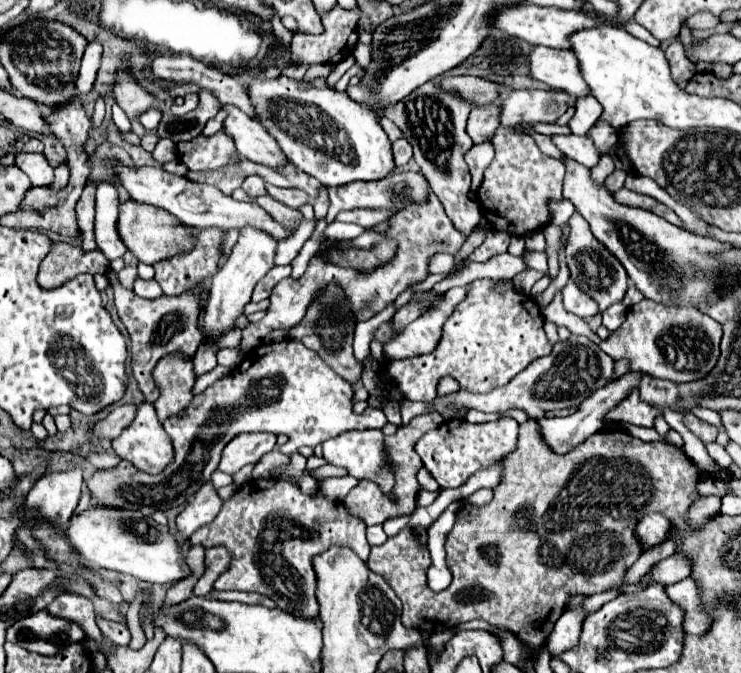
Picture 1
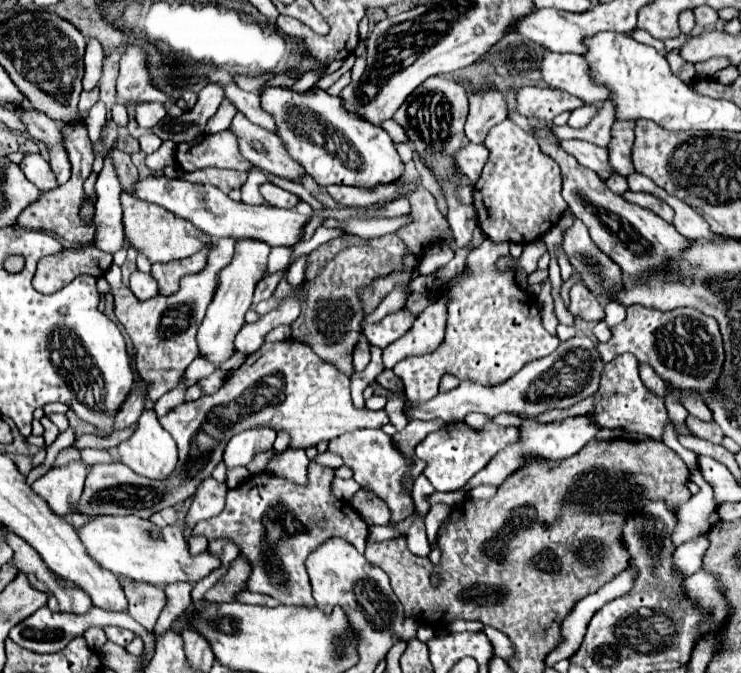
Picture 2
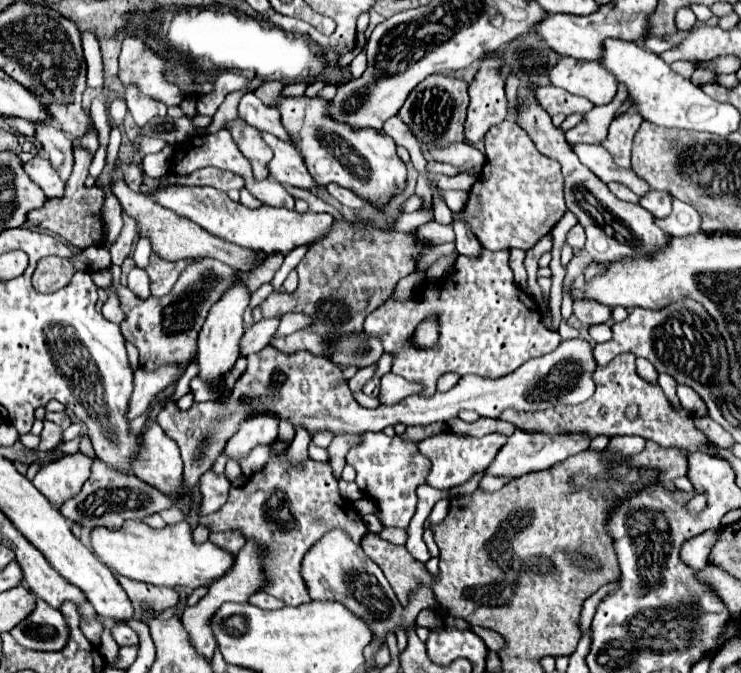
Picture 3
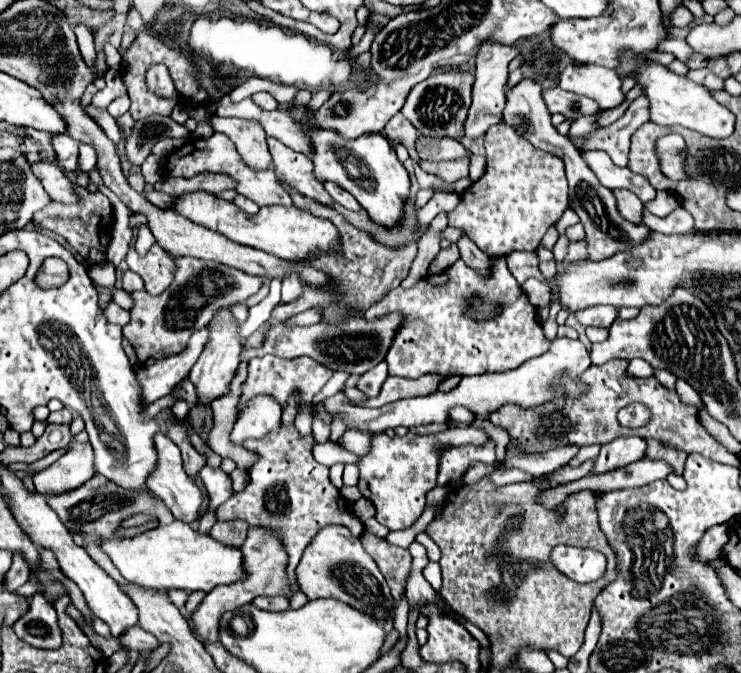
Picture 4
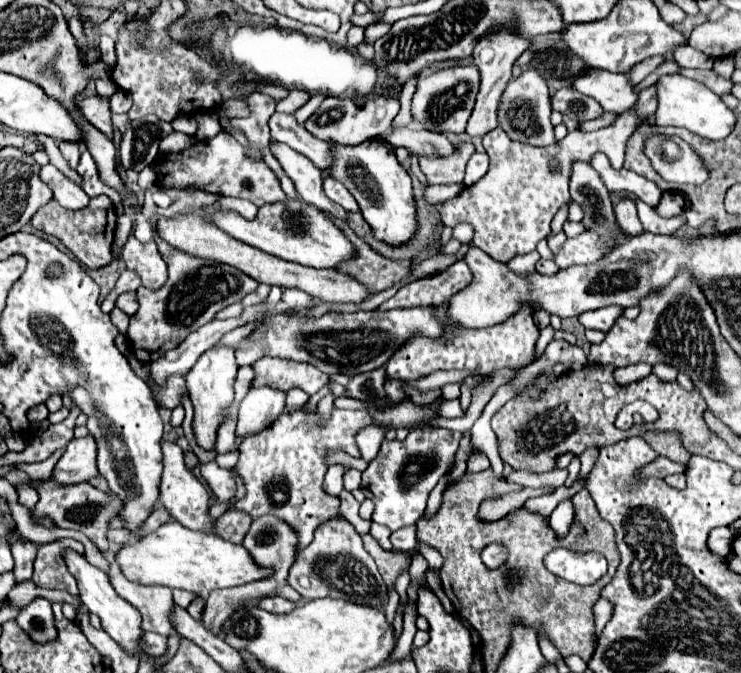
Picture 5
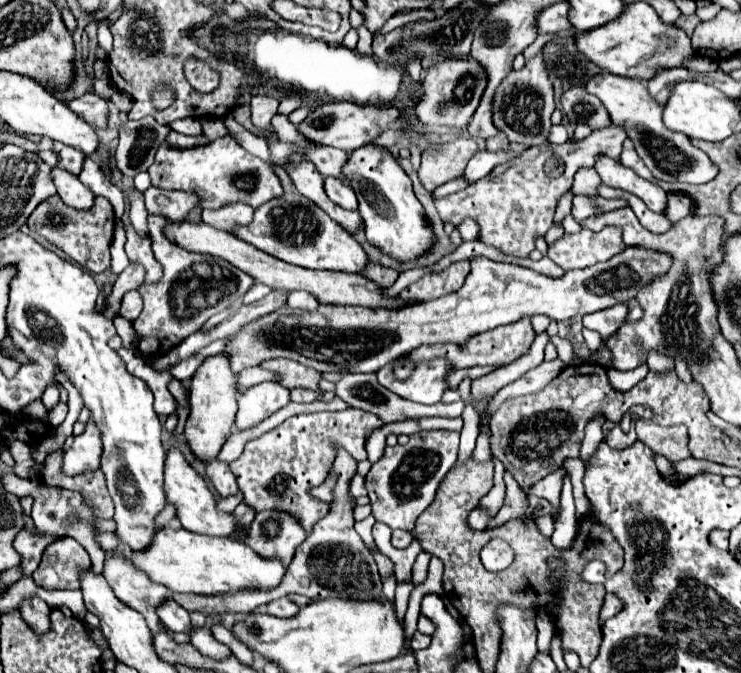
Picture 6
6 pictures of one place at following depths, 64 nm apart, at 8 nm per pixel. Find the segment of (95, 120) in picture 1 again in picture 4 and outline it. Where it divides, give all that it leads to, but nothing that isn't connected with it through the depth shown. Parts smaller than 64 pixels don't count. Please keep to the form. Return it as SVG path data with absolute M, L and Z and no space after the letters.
M80 146L80 160L78 160L78 168L84 174L90 174L96 166L96 156L94 156L94 148L88 146Z

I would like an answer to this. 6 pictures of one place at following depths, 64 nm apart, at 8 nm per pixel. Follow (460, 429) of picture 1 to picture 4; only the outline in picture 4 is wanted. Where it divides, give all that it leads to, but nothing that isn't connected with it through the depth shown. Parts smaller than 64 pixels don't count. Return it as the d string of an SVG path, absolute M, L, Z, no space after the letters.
M490 440L490 444L486 446L460 446L460 448L448 448L442 454L440 460L440 472L438 472L438 486L448 486L450 482L458 482L466 468L474 462L474 460L482 460L486 464L492 464L496 458L496 448L494 442Z

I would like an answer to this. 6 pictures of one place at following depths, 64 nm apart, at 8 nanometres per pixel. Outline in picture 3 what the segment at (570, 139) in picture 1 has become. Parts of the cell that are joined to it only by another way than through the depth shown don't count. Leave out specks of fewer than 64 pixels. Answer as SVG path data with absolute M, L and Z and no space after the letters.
M574 144L574 152L580 158L580 162L588 166L604 184L610 184L610 182L624 184L636 196L644 196L650 190L650 186L632 170L616 166L612 156L606 152L606 148L596 146L596 144Z

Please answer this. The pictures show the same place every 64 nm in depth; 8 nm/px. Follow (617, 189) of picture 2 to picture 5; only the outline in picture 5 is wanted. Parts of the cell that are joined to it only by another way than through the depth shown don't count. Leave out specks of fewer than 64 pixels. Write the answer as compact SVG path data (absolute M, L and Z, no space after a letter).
M624 198L624 200L618 200L614 204L614 218L616 218L616 224L620 228L620 232L628 238L634 238L634 236L640 236L644 234L644 228L638 220L638 214L636 214L636 206L632 200Z

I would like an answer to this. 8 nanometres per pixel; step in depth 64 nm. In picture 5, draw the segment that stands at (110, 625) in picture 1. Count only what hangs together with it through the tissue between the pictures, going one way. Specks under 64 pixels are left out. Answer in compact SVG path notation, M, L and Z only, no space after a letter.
M146 632L142 638L142 648L146 648L150 656L164 656L168 650L168 640L156 632Z

